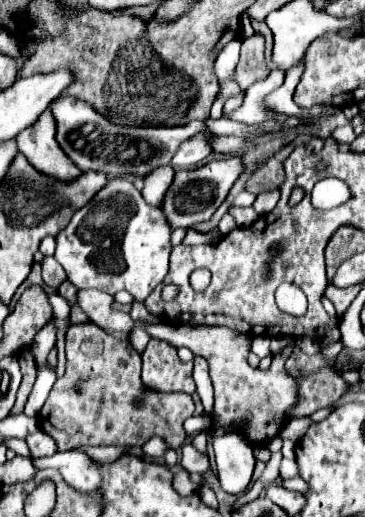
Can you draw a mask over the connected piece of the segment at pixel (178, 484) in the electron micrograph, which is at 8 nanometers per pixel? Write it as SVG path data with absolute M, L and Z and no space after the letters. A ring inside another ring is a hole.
M185 469L177 471L177 475L175 475L175 479L173 479L173 487L175 487L175 491L177 491L181 497L199 495L199 489L201 489L201 485L197 485L197 483L193 483L193 481L189 479L189 473L187 473Z

